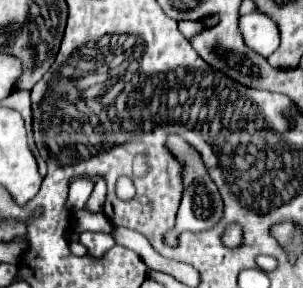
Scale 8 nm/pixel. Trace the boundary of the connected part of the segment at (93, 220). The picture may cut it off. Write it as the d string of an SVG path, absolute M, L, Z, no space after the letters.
M78 210L74 214L74 230L84 232L84 230L104 230L112 232L112 224L104 214L92 214L88 210Z

